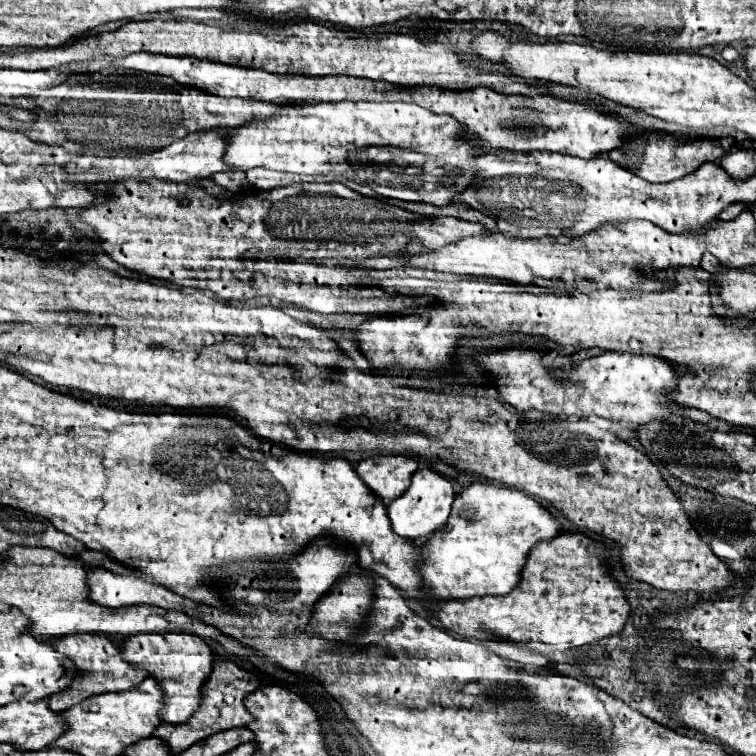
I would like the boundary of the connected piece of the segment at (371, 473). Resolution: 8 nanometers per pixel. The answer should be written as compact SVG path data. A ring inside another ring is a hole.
M373 455L359 461L355 471L363 483L389 505L393 497L405 493L417 467L417 461L407 455Z

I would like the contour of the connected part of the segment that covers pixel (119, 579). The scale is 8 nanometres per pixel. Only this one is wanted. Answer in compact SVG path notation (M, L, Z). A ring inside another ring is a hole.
M101 565L85 569L87 569L87 587L89 587L87 597L93 603L109 609L147 603L143 597L147 593L149 599L149 583L139 581L139 577L119 575Z

